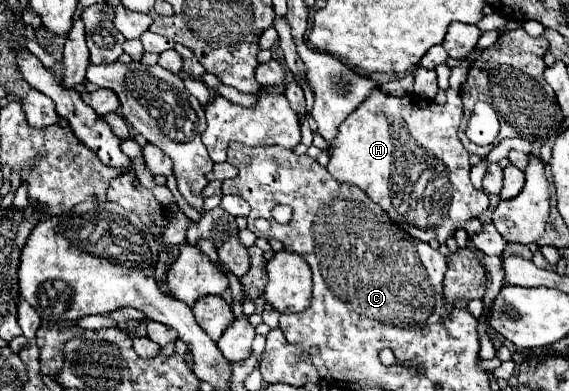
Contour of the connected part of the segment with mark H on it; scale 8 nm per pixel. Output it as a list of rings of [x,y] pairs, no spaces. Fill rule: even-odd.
[[[452,87],[446,89],[446,97],[448,101],[444,105],[436,105],[430,99],[412,99],[410,95],[392,97],[380,89],[374,89],[370,97],[366,97],[362,105],[358,105],[354,113],[342,121],[330,163],[326,165],[338,183],[360,187],[370,197],[370,201],[378,203],[388,213],[388,217],[410,237],[418,241],[438,239],[440,245],[446,245],[446,241],[454,237],[456,229],[464,227],[472,217],[480,217],[488,209],[488,195],[470,183],[470,153],[458,139],[462,99]]]

